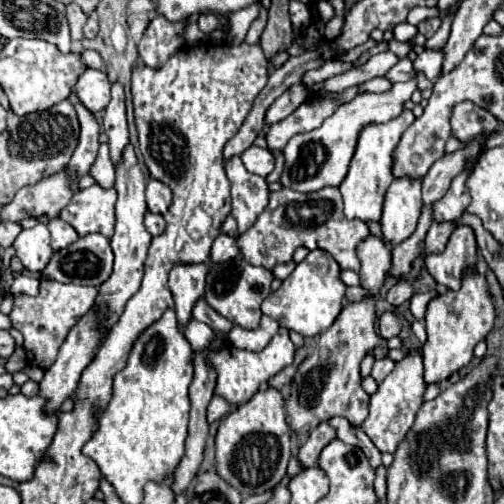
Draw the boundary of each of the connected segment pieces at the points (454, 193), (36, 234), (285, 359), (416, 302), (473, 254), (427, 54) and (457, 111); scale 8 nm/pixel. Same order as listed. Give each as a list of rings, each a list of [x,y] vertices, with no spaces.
[[[473,157],[473,161],[469,161],[469,165],[465,165],[465,173],[459,173],[451,181],[451,187],[445,193],[445,197],[433,205],[435,221],[455,221],[457,217],[461,217],[461,213],[465,213],[465,209],[469,207],[469,201],[471,201],[469,189],[465,185],[465,177],[471,173],[475,161],[477,161],[477,157]]]
[[[37,223],[31,229],[23,229],[13,243],[17,257],[21,263],[35,273],[41,273],[51,259],[51,245],[49,245],[49,229],[45,223]]]
[[[279,327],[275,337],[269,341],[269,345],[261,353],[241,351],[241,349],[233,349],[233,347],[227,349],[227,345],[223,345],[215,351],[209,351],[207,353],[207,363],[209,363],[209,367],[213,367],[217,371],[215,395],[223,397],[231,405],[241,405],[241,403],[249,401],[249,397],[253,397],[253,393],[257,393],[257,389],[263,383],[267,383],[283,367],[293,363],[293,353],[295,353],[295,345],[289,339],[289,331],[285,327]]]
[[[431,291],[431,293],[423,293],[423,295],[413,295],[411,297],[411,313],[415,315],[417,321],[423,323],[423,317],[425,317],[425,309],[427,309],[427,303],[435,297],[437,293]]]
[[[459,225],[447,241],[441,253],[425,255],[425,267],[429,275],[447,289],[457,291],[461,287],[461,275],[473,269],[477,263],[477,243],[473,229]]]
[[[425,49],[423,53],[417,55],[413,61],[413,69],[417,73],[423,73],[429,81],[435,81],[441,75],[441,65],[443,65],[443,49]]]
[[[463,101],[453,109],[451,135],[465,145],[465,141],[473,141],[473,137],[481,137],[481,133],[497,131],[499,125],[501,121],[497,121],[497,117],[487,109],[481,109],[471,101]]]

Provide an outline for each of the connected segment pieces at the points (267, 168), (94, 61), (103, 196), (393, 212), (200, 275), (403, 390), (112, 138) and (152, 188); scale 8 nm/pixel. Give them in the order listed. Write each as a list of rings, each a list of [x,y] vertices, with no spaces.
[[[255,145],[249,147],[247,151],[243,151],[241,159],[243,159],[247,171],[261,175],[261,177],[267,177],[275,167],[275,157],[269,153],[269,149],[261,149]]]
[[[83,49],[81,51],[81,61],[83,61],[85,67],[93,67],[93,69],[101,69],[101,65],[103,65],[101,55],[93,49]]]
[[[91,185],[83,191],[75,191],[71,203],[61,211],[61,219],[69,223],[81,237],[85,233],[101,233],[105,237],[111,237],[115,201],[115,189],[105,191],[99,185]]]
[[[399,177],[389,185],[381,217],[381,229],[389,241],[389,249],[413,235],[421,205],[421,177]]]
[[[175,265],[169,273],[169,289],[175,299],[175,313],[179,321],[179,329],[183,331],[185,325],[193,319],[193,305],[201,299],[205,289],[207,265]]]
[[[407,353],[407,357],[399,361],[391,375],[387,375],[385,381],[379,385],[377,393],[371,395],[369,417],[363,421],[361,429],[367,433],[367,437],[375,443],[375,447],[381,453],[395,453],[405,433],[411,429],[419,407],[423,405],[425,389],[427,383],[423,379],[423,359],[417,353]]]
[[[113,83],[111,87],[111,103],[105,109],[103,127],[109,137],[111,159],[117,165],[123,153],[123,147],[129,143],[129,129],[127,129],[127,115],[125,115],[125,91],[121,83]]]
[[[151,179],[147,183],[147,207],[151,213],[163,215],[169,209],[171,199],[173,199],[173,193],[165,183],[161,183],[157,179]]]

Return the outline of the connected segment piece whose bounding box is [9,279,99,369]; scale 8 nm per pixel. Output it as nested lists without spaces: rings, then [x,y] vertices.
[[[41,279],[39,295],[15,295],[15,305],[9,315],[11,325],[19,329],[25,337],[25,353],[27,363],[37,365],[41,369],[49,369],[57,357],[61,343],[65,341],[69,329],[93,307],[97,297],[97,287],[83,287],[83,285],[65,285],[53,279]]]

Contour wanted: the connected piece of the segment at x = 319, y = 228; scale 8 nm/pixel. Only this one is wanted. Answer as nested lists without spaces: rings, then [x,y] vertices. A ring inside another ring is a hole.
[[[323,187],[315,193],[299,193],[293,189],[279,189],[269,195],[269,205],[259,215],[255,225],[237,237],[237,245],[251,265],[273,269],[279,263],[287,263],[297,247],[325,249],[335,257],[341,269],[359,273],[357,245],[369,237],[367,223],[359,219],[347,219],[343,215],[343,199],[337,187]]]

